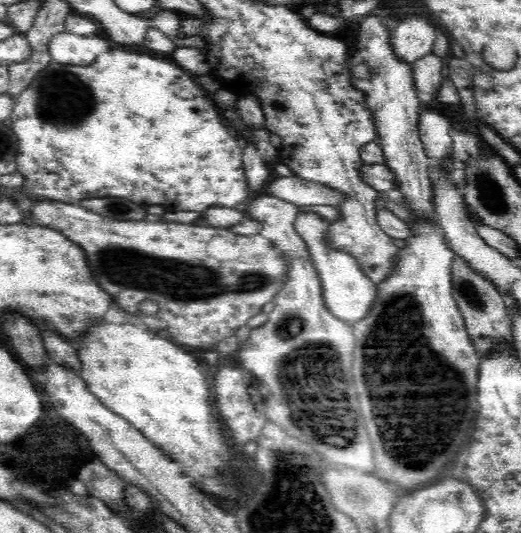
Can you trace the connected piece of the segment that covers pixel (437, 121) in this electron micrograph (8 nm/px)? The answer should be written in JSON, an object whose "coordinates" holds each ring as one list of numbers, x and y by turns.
{"coordinates":[[421,110,418,122,418,133,426,155,439,161,451,154,453,142,449,137,452,126,449,118,437,111]]}

